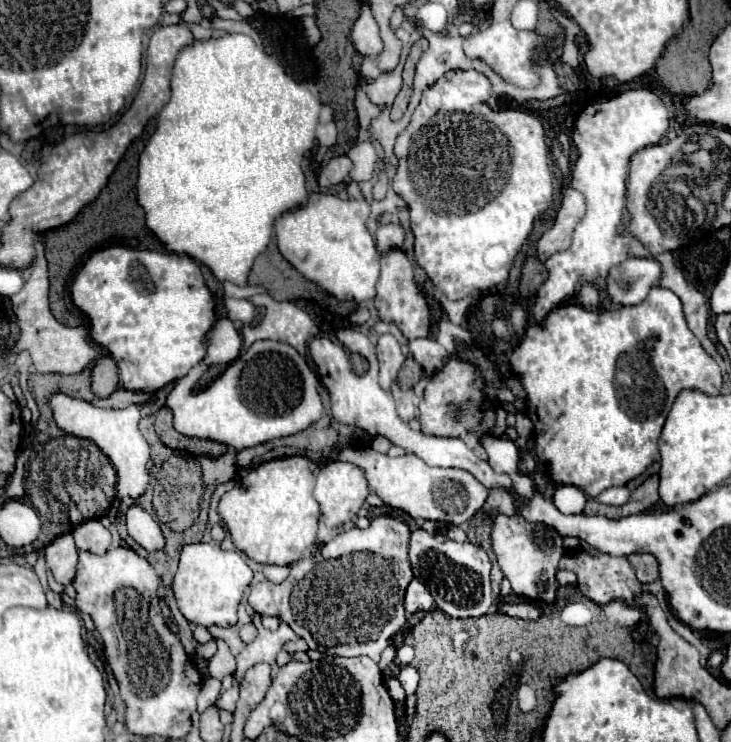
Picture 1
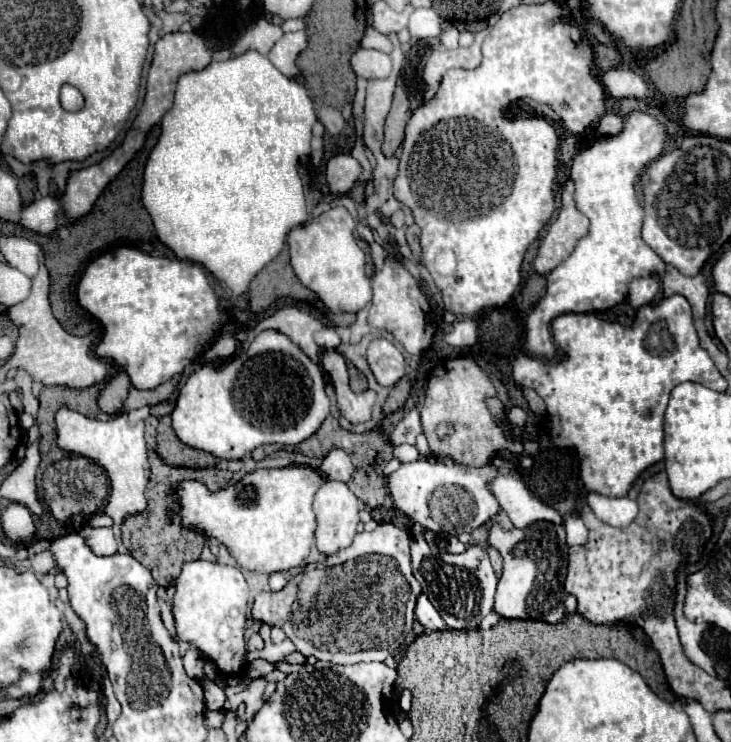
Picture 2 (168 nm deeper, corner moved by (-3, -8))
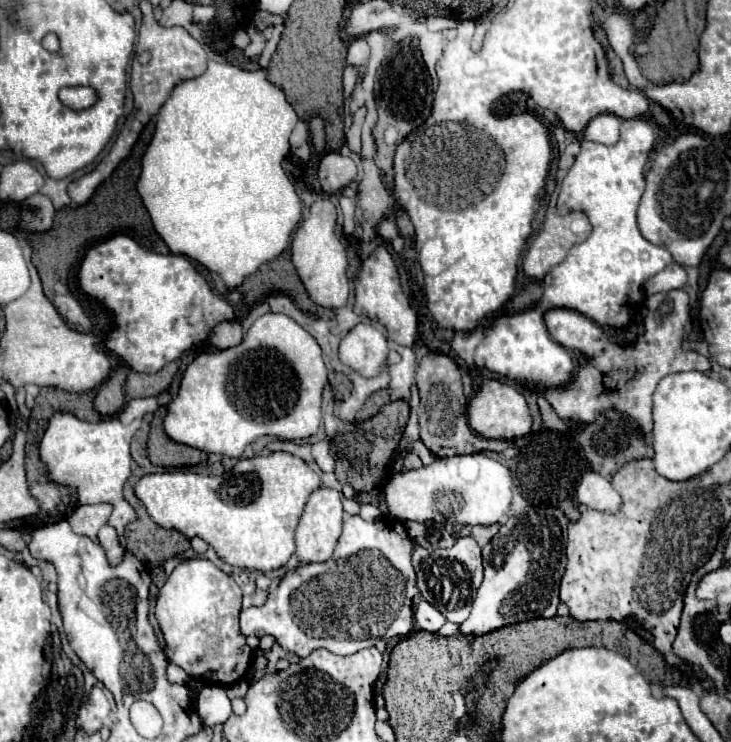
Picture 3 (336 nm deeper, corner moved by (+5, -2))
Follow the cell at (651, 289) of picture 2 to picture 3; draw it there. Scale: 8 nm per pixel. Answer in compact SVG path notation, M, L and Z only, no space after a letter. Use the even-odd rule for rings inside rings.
M671 262L665 270L661 270L651 280L647 280L645 286L643 286L643 290L645 290L645 294L669 292L669 290L675 290L675 288L683 288L685 282L687 282L685 266L681 266L677 262Z

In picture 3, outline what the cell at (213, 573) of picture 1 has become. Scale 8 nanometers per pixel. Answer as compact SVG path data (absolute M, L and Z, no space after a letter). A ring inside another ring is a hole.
M193 558L177 564L177 568L171 572L167 582L159 590L157 610L155 610L159 628L165 638L165 646L167 650L173 650L169 662L181 666L191 678L199 678L205 684L229 686L245 678L253 650L247 646L245 636L239 630L239 610L241 610L241 588L231 576L221 572L213 562L205 558Z

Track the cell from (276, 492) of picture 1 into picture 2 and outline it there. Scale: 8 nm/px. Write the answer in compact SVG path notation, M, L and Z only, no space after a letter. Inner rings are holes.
M287 466L287 468L273 468L273 470L257 470L247 474L235 486L229 486L219 492L209 492L201 486L201 482L181 482L175 494L179 496L179 516L187 528L203 528L207 536L215 536L223 542L231 556L243 566L245 570L257 574L273 574L301 566L301 562L309 556L311 546L315 544L315 512L311 508L313 496L323 484L323 476L313 468L305 466Z

